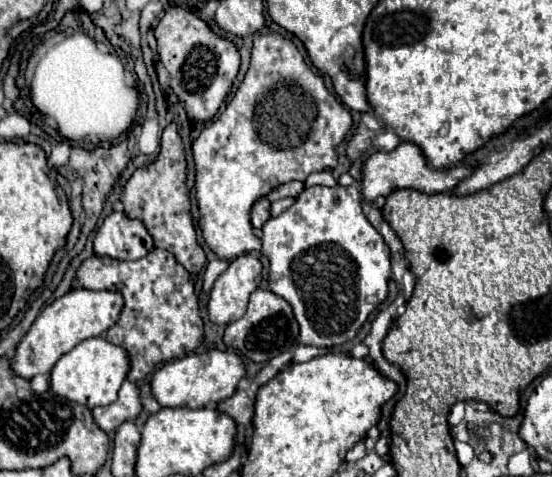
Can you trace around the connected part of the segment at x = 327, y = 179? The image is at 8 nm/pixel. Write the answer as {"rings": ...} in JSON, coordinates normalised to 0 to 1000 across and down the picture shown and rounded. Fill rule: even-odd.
{"rings":[[[585,356],[582,361],[560,367],[551,382],[551,388],[553,394],[560,394],[572,388],[603,392],[611,388],[611,379],[605,375],[596,356]]]}

